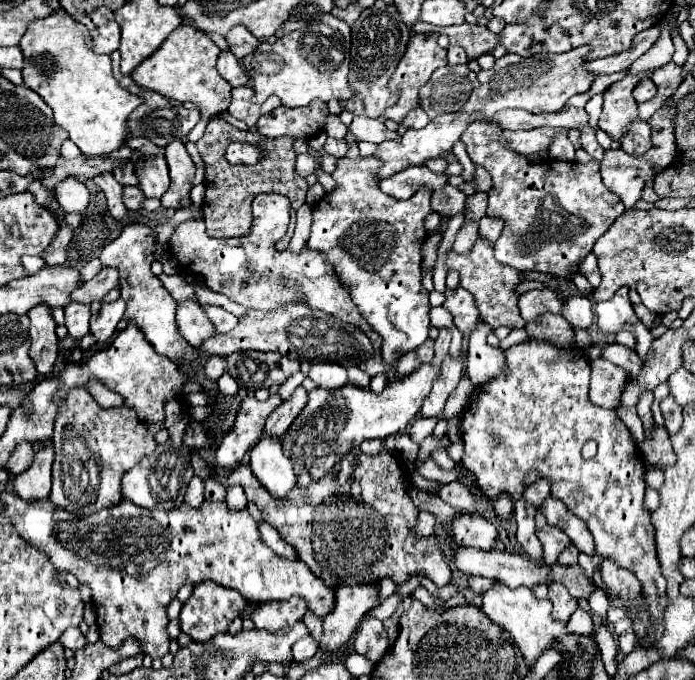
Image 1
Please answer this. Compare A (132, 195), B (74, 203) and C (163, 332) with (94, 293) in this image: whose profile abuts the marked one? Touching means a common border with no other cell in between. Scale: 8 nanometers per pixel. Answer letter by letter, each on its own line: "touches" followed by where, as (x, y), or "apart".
A: apart
B: apart
C: touches (117, 271)

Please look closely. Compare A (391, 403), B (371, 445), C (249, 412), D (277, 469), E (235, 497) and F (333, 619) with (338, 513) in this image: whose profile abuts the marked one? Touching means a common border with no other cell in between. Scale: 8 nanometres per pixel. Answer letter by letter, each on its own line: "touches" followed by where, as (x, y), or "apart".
A: touches (331, 468)
B: touches (368, 453)
C: touches (231, 469)
D: touches (265, 488)
E: touches (241, 487)
F: touches (356, 585)

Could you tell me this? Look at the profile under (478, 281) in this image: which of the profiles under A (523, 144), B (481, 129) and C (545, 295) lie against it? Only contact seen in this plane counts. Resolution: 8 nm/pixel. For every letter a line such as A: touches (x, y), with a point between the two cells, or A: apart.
A: apart
B: touches (504, 263)
C: touches (519, 309)

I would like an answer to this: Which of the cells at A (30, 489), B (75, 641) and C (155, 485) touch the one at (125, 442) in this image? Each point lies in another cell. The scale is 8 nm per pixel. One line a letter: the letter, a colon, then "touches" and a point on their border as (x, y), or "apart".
A: touches (51, 471)
B: apart
C: touches (132, 468)

